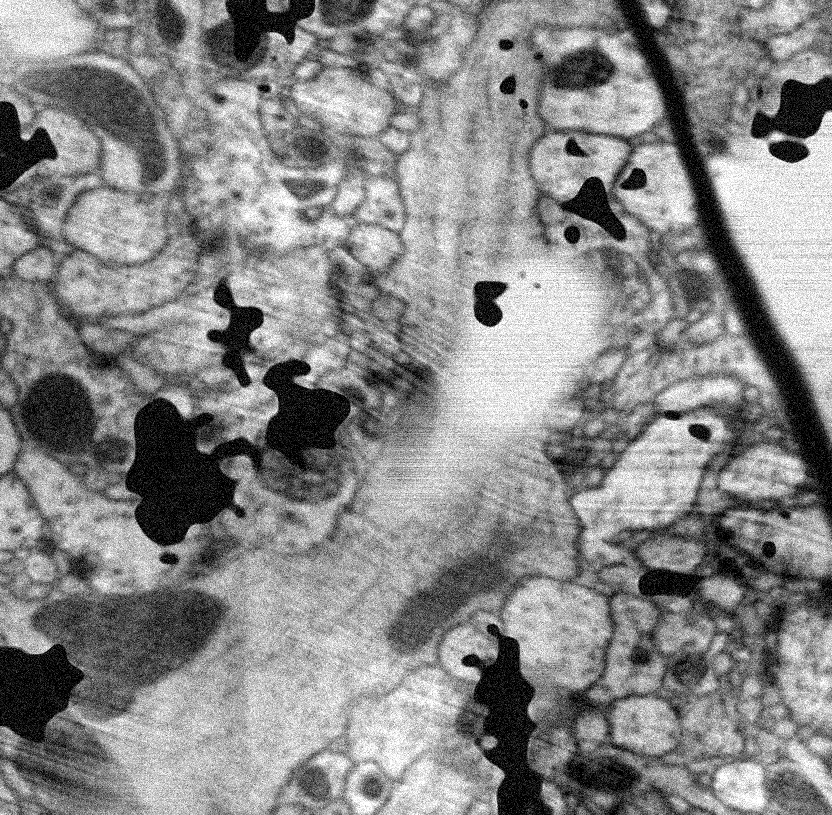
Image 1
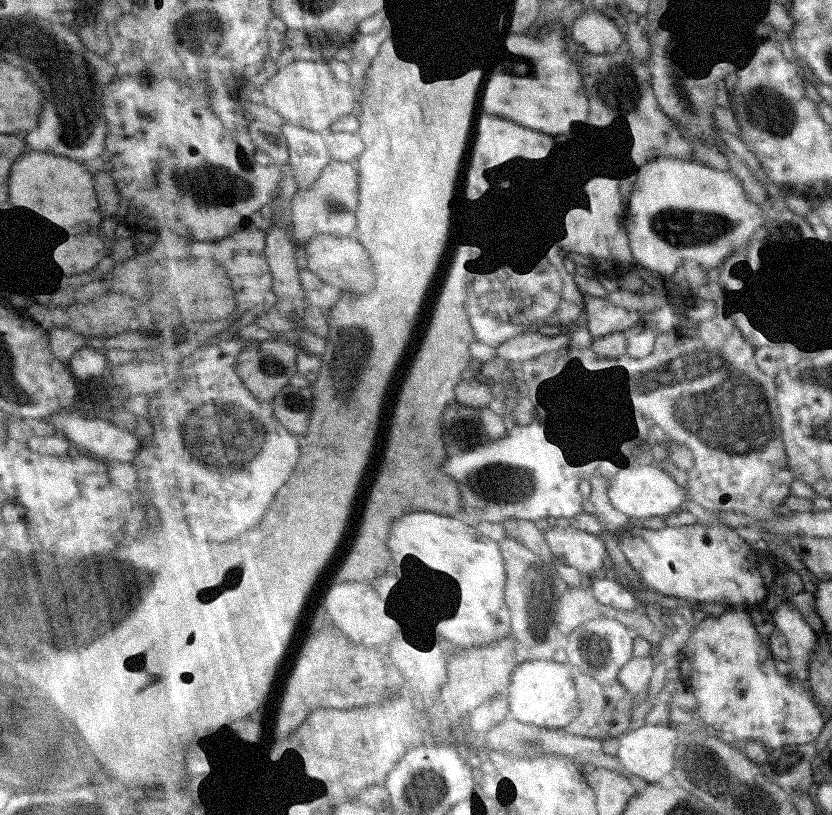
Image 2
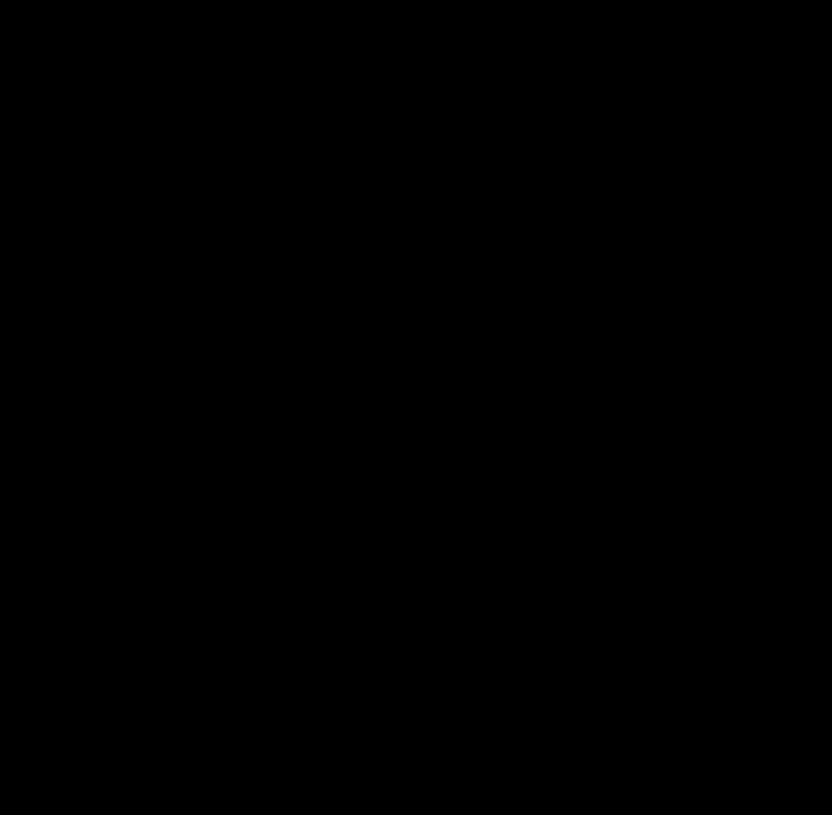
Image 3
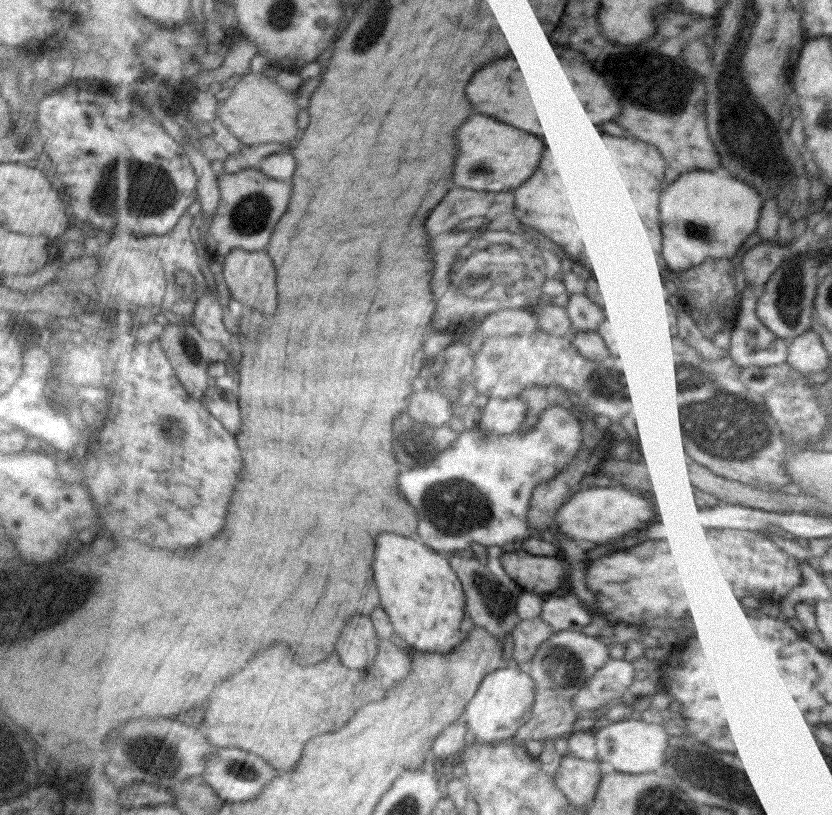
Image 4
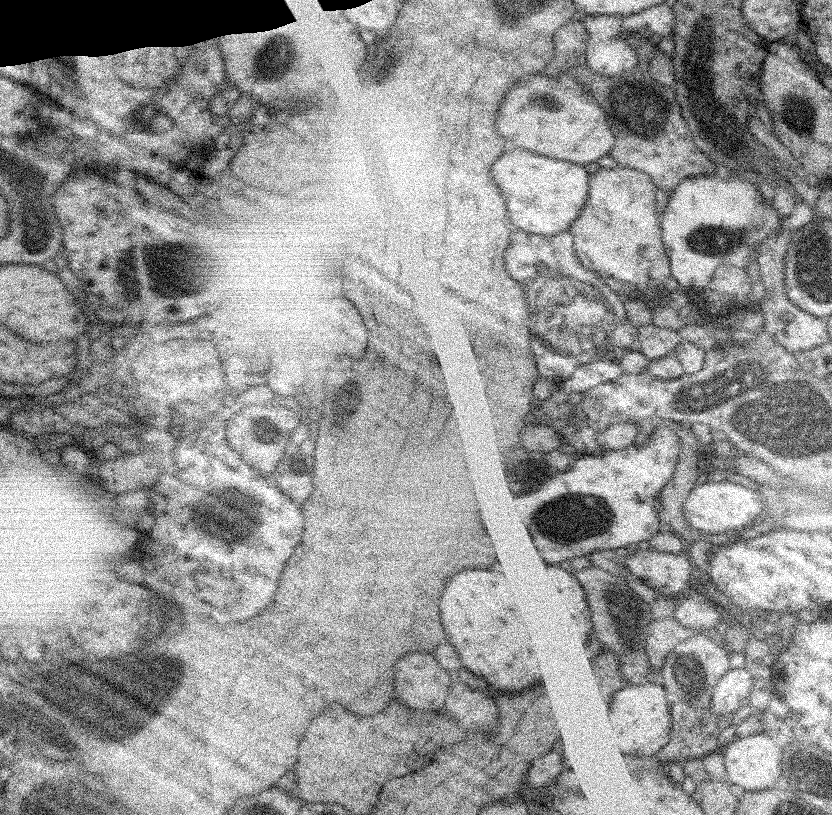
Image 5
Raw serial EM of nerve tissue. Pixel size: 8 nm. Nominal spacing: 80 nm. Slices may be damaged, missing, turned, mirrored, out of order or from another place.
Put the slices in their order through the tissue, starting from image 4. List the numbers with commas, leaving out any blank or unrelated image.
4, 5, 2, 1

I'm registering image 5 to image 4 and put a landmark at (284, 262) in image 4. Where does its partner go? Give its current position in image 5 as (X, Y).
(368, 308)

